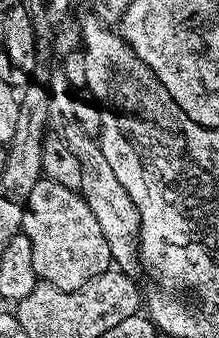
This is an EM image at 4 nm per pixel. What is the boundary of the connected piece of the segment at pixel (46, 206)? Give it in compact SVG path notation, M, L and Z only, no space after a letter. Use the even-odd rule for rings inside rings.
M42 179L29 193L24 207L22 232L33 247L33 269L38 280L47 281L61 291L77 291L97 275L112 268L109 245L97 218L78 191Z

